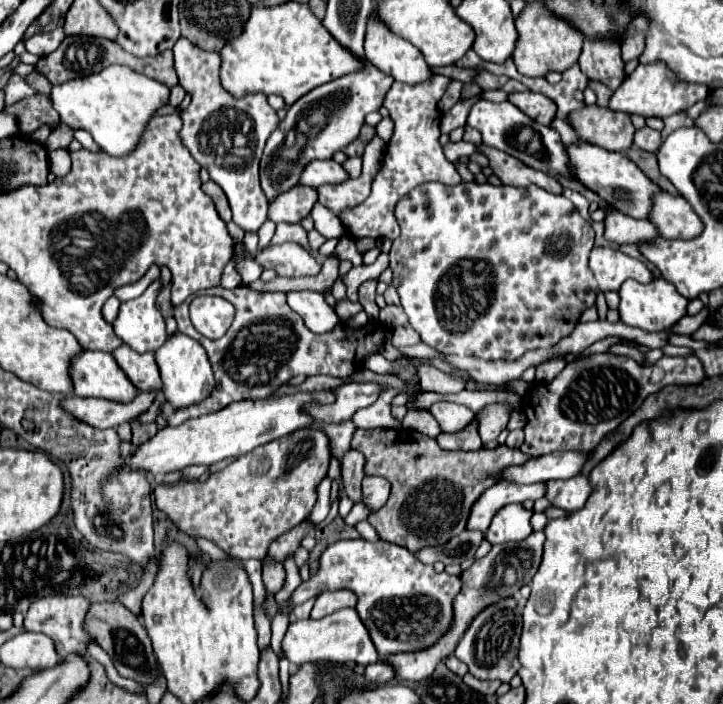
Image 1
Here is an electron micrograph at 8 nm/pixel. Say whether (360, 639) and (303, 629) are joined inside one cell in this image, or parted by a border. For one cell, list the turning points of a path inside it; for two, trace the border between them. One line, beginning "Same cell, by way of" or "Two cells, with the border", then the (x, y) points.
Same cell, by way of (331, 646)

